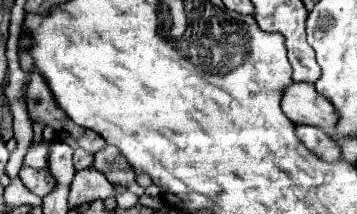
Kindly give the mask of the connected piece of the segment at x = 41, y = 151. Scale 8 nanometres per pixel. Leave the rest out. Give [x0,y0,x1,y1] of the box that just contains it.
[24,142,48,170]

